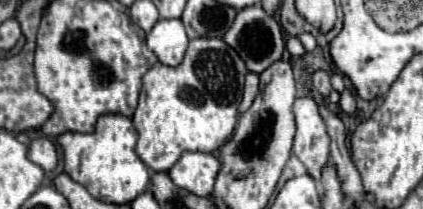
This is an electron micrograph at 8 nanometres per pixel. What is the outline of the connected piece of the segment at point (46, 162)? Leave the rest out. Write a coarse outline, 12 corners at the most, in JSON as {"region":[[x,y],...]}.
{"region":[[50,138],[30,144],[30,160],[46,172],[58,166],[58,152]]}

